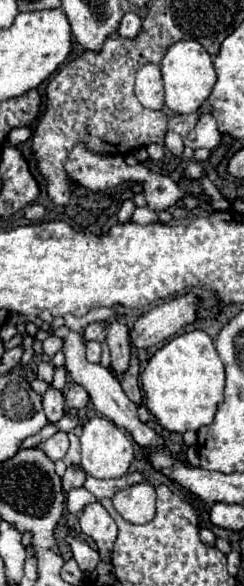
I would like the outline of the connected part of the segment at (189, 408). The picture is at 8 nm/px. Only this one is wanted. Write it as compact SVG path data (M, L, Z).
M201 330L175 336L147 362L147 368L141 374L141 388L149 412L165 430L183 434L211 424L225 388L223 362L217 356L213 340Z

